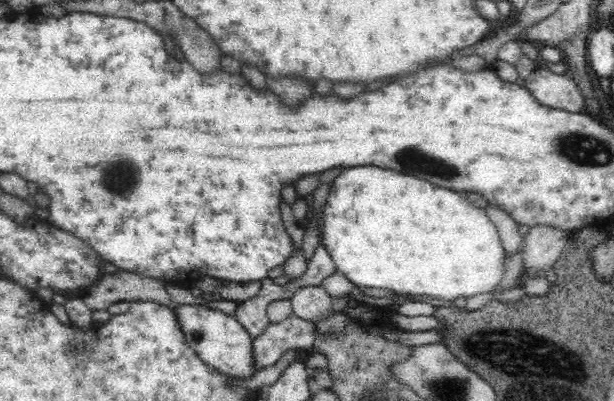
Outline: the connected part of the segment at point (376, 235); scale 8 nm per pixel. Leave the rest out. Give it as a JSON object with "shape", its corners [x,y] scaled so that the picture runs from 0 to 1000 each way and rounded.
{"shape":[[[612,409],[567,416],[549,439],[539,461],[526,524],[524,611],[531,613],[534,633],[544,648],[549,673],[564,688],[581,716],[606,716],[606,721],[632,721],[638,736],[692,736],[720,751],[743,751],[746,741],[772,741],[779,731],[803,726],[821,691],[824,628],[813,594],[808,564],[798,551],[785,519],[777,519],[762,499],[756,481],[736,469],[700,456],[699,449],[664,429],[651,429],[642,419],[622,419]]]}

